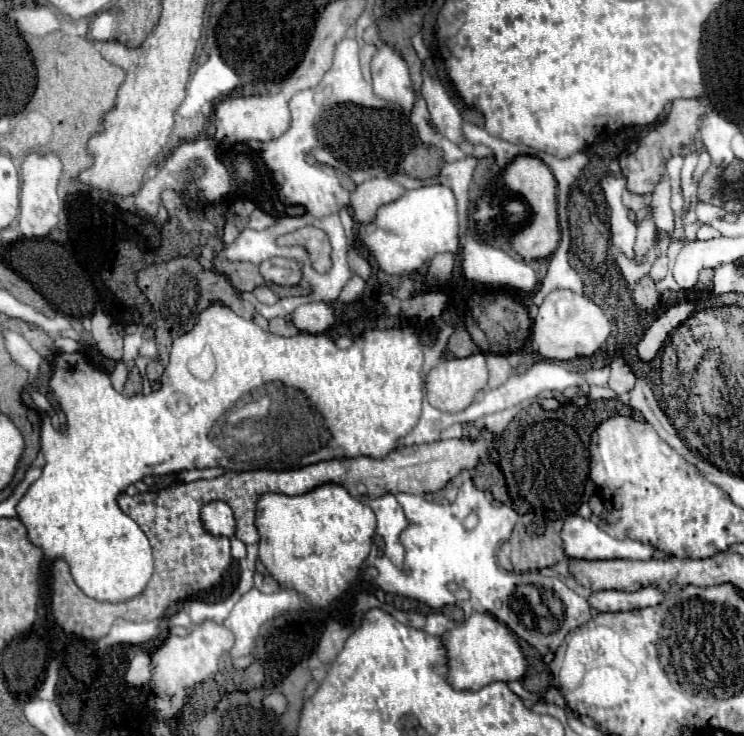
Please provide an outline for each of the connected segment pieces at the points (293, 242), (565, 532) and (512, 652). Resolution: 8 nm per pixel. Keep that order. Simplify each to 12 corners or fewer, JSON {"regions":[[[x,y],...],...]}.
{"regions":[[[315,226],[279,236],[279,246],[303,246],[317,272],[331,268],[329,236]],[[569,516],[563,550],[581,560],[651,560],[651,544]],[[475,612],[441,636],[447,682],[479,690],[521,680],[505,624]]]}

